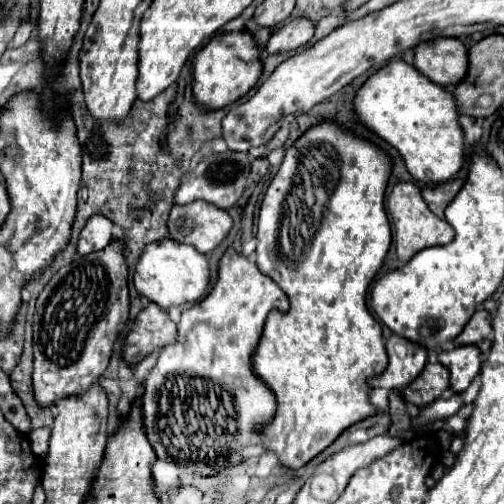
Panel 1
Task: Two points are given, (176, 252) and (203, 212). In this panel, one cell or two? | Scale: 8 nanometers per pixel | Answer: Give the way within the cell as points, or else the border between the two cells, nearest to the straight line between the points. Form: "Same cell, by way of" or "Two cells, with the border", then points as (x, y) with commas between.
Two cells, with the border (168, 236), (171, 239), (173, 239), (173, 241), (193, 246), (197, 251), (200, 251), (203, 255), (208, 256)

